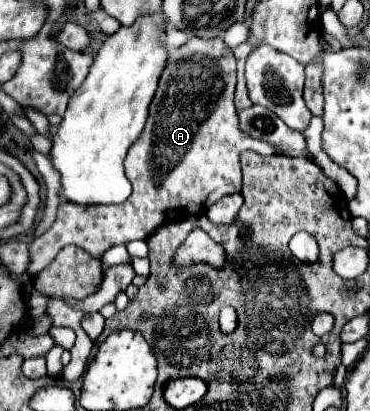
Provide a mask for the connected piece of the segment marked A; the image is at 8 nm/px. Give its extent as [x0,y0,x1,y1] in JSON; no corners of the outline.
[29,38,277,274]

